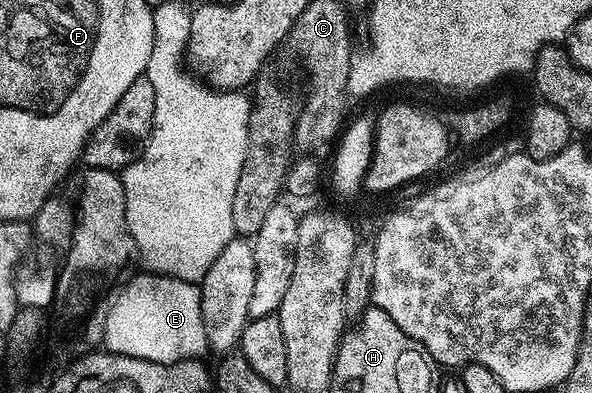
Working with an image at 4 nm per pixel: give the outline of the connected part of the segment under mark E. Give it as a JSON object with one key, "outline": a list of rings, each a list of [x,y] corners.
{"outline":[[[143,273],[111,295],[112,303],[102,321],[103,345],[113,354],[138,356],[155,363],[176,363],[201,357],[209,345],[199,287],[181,278]]]}

